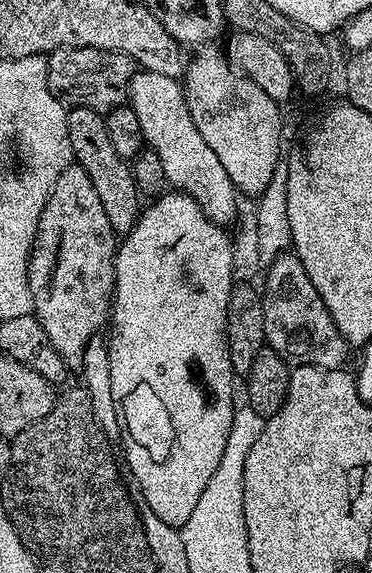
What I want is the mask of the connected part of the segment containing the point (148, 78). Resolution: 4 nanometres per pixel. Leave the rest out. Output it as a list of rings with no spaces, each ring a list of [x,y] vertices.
[[[143,70],[137,71],[128,85],[128,102],[139,122],[143,141],[158,154],[162,163],[165,183],[177,192],[183,193],[195,201],[211,221],[221,226],[228,226],[236,216],[236,199],[238,193],[221,162],[214,155],[194,125],[190,117],[188,103],[185,102],[183,85],[173,76],[154,74]]]

